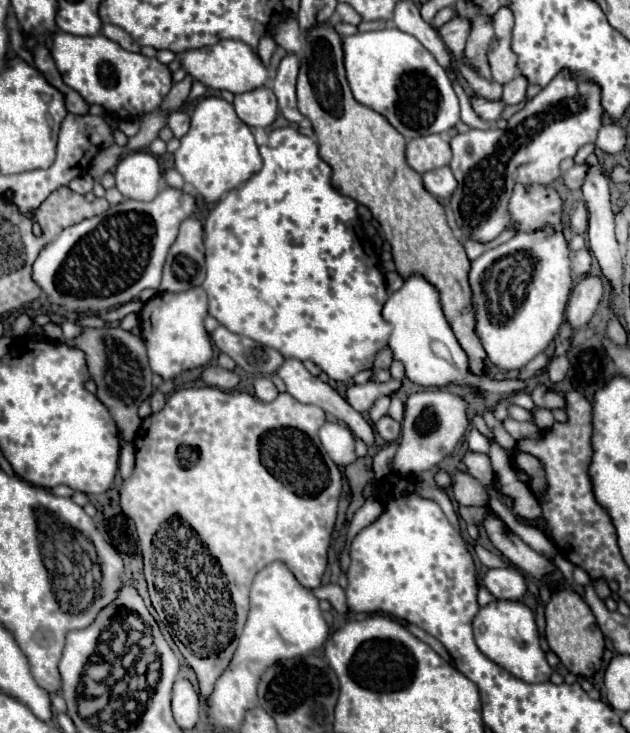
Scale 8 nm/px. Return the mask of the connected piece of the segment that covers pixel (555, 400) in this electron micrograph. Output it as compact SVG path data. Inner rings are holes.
M544 384L536 386L530 396L532 396L534 404L540 406L540 408L550 408L550 410L552 410L552 408L564 408L564 398L558 396L552 388L548 388L548 386L544 386Z

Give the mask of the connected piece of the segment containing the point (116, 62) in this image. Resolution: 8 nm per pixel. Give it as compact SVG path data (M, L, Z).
M54 32L50 52L66 86L84 96L88 104L100 104L120 120L142 118L160 108L164 96L172 88L172 72L168 66L160 64L156 58L128 52L104 34L74 36L68 32Z

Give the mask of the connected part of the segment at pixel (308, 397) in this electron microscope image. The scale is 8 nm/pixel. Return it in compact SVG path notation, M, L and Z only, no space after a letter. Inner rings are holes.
M286 360L278 370L278 376L286 382L288 392L296 400L300 400L302 404L320 406L324 412L334 414L338 420L346 422L356 438L362 438L368 446L374 444L372 426L346 402L344 396L338 394L338 390L322 382L318 376L312 376L300 360Z

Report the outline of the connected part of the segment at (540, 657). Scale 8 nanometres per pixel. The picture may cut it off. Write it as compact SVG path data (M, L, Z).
M496 600L484 608L480 608L474 618L474 638L478 648L496 664L504 666L510 674L524 682L548 682L552 668L546 662L546 656L540 648L538 628L534 622L534 614L524 602L514 600Z

